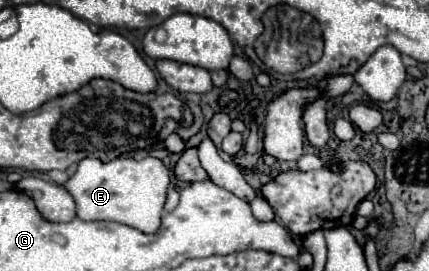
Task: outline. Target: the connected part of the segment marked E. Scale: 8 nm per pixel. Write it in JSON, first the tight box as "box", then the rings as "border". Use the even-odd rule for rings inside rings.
{"box":[63,156,169,234],"border":[[[153,156],[143,160],[115,158],[101,162],[99,158],[83,158],[77,162],[75,174],[63,184],[77,204],[77,216],[81,220],[113,220],[133,226],[145,234],[153,234],[161,224],[161,212],[169,188],[169,168]]]}

